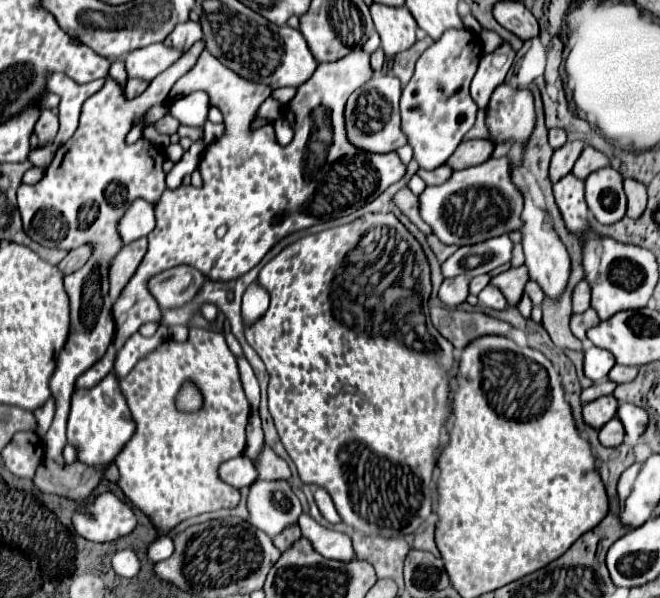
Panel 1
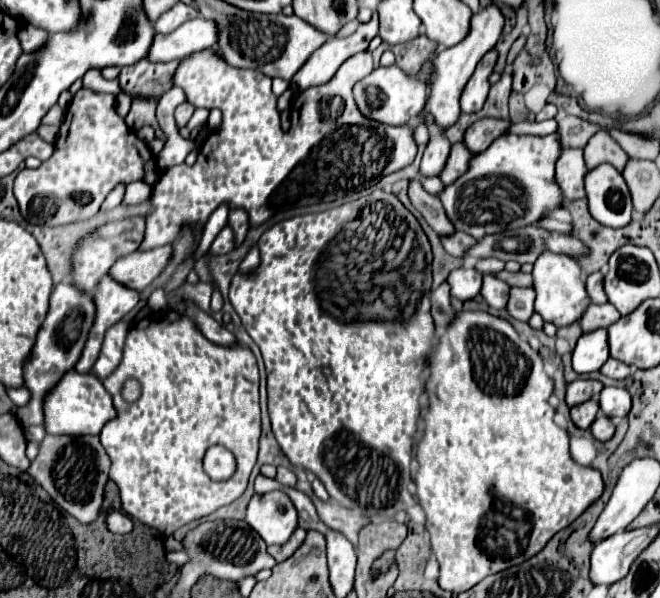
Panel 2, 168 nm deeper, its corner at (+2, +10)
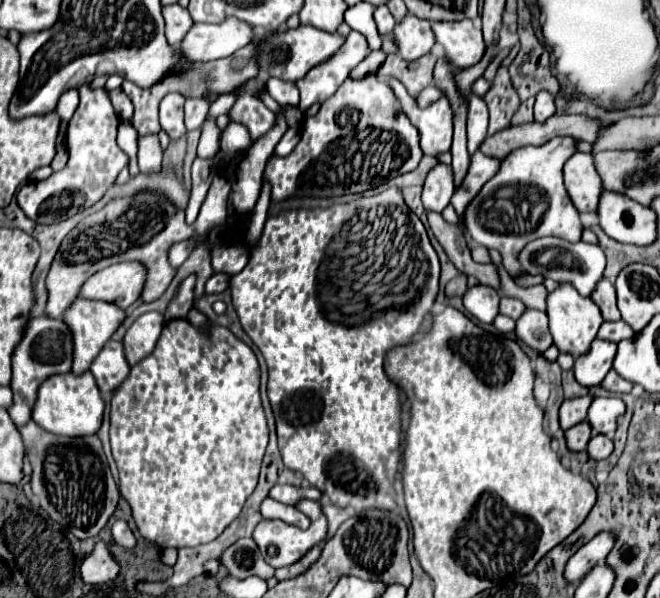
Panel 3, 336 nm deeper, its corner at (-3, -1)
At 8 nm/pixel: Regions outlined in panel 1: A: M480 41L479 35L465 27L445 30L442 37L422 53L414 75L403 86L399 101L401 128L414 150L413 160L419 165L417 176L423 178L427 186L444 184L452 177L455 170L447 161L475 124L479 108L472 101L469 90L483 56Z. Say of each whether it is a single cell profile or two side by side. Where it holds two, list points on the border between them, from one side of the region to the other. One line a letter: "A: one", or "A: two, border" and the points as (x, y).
A: two, border (446, 163), (434, 169), (419, 169)

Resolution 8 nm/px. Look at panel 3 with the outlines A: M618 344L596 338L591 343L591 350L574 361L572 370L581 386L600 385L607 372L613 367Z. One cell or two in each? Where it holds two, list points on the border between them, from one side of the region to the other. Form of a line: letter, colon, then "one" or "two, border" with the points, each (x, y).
A: one

